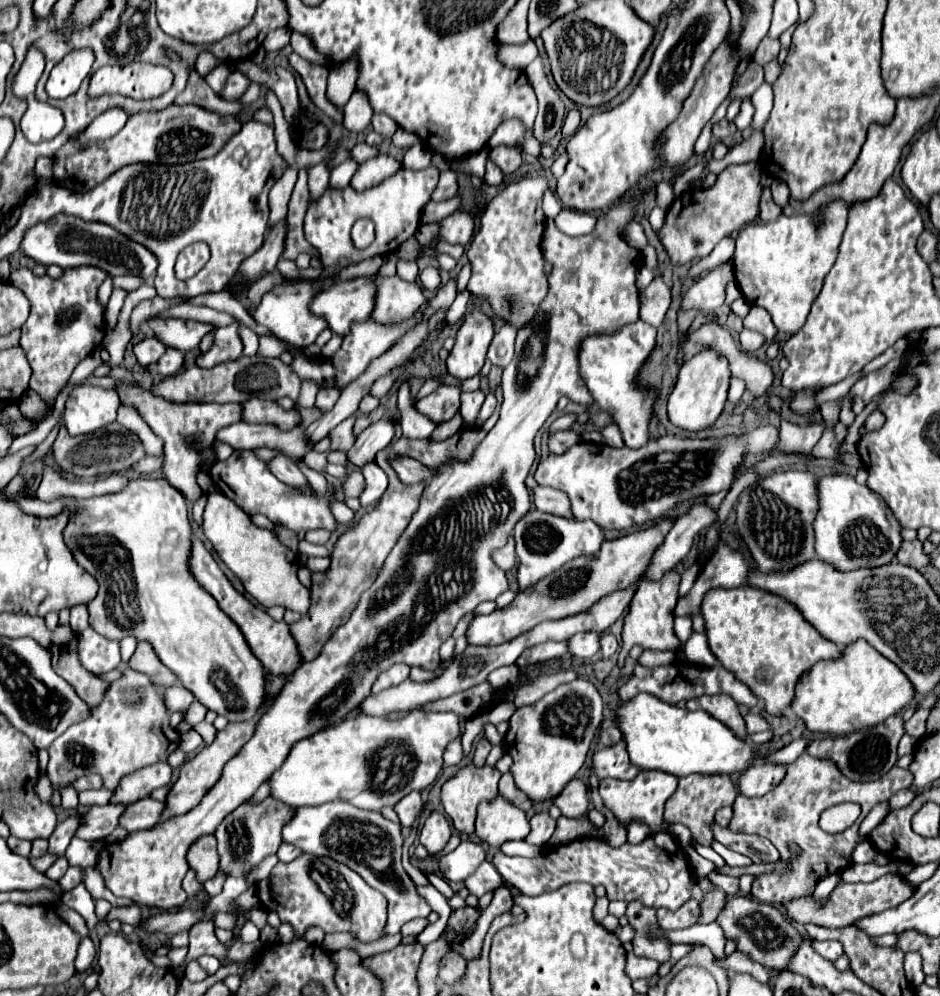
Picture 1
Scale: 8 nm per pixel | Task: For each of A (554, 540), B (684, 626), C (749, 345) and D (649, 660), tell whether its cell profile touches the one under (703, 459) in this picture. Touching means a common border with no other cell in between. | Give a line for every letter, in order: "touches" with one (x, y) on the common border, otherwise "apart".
A: touches (591, 520)
B: apart
C: apart
D: apart

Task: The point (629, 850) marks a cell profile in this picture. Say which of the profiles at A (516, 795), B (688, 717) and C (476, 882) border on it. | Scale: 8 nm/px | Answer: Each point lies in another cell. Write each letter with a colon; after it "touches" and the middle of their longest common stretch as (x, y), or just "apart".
A: apart
B: apart
C: touches (498, 872)

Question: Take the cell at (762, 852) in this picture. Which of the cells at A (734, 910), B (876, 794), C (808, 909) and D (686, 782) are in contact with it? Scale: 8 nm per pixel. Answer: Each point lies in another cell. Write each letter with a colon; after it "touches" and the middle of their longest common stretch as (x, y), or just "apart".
A: apart
B: touches (758, 835)
C: apart
D: touches (711, 829)

